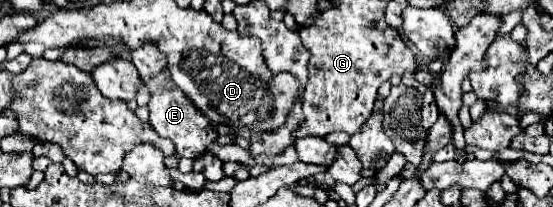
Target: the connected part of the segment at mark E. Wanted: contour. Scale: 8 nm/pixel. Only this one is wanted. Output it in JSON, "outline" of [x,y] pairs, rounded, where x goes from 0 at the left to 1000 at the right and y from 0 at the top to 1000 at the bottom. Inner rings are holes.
{"outline":[[[262,203],[251,242],[237,251],[237,300],[251,338],[259,406],[273,444],[273,483],[269,483],[269,599],[273,599],[273,618],[291,667],[306,667],[313,686],[320,754],[331,754],[331,763],[363,754],[374,725],[374,705],[392,676],[396,647],[392,647],[389,609],[382,609],[378,580],[353,522],[345,473],[338,454],[331,454],[331,435],[324,435],[324,415],[309,386],[298,261],[288,251],[280,203]]]}

